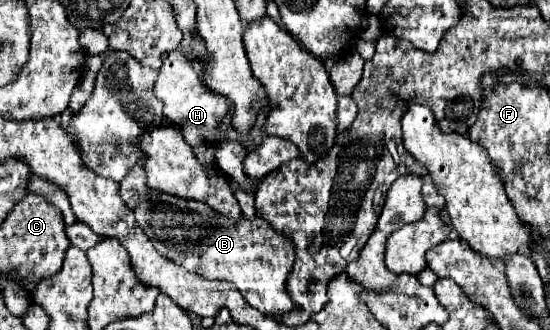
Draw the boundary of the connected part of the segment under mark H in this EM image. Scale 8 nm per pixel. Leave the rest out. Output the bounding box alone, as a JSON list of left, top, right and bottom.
[154,50,228,146]

